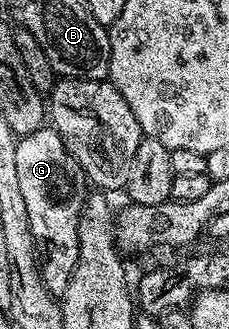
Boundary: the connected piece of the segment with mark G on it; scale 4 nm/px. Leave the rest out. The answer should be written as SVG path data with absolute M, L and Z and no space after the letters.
M44 125L39 128L38 131L29 133L28 135L22 136L19 139L19 144L17 145L17 174L19 178L19 183L21 184L21 193L25 193L25 209L29 213L29 229L33 233L35 238L35 246L37 248L38 258L41 260L39 264L39 272L43 278L43 284L45 289L49 289L49 293L56 297L61 297L65 293L66 287L69 285L69 277L73 277L73 265L77 265L77 249L79 248L79 238L77 237L77 225L79 224L79 218L83 212L83 206L87 200L89 194L89 187L86 182L84 182L85 176L83 170L78 167L75 160L72 159L71 155L65 149L65 145L61 141L61 137L53 130L50 126Z

